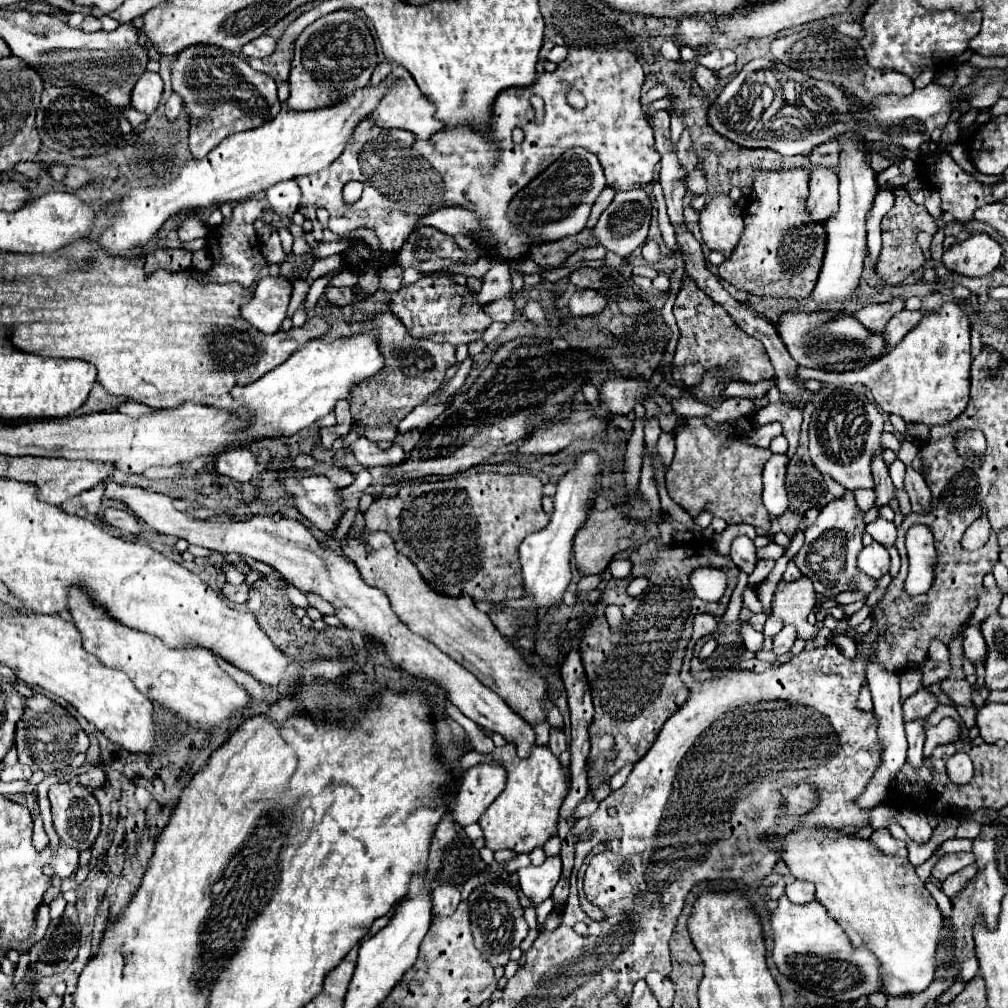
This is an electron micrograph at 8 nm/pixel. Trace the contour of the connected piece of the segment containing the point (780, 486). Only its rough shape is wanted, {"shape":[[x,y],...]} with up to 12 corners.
{"shape":[[773,453],[763,469],[763,505],[771,515],[789,507],[787,453]]}

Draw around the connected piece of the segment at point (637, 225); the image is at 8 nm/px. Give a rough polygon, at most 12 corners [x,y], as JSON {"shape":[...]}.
{"shape":[[643,189],[617,191],[591,233],[629,257],[645,243],[651,201]]}

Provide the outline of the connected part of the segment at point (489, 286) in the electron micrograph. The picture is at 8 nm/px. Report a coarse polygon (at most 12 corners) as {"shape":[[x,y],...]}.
{"shape":[[507,263],[483,275],[479,305],[505,297],[511,291]]}

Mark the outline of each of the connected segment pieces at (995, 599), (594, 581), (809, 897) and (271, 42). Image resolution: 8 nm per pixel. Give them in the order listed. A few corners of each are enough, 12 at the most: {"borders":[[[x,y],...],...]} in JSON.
{"borders":[[[1001,589],[983,591],[973,611],[971,623],[981,627],[989,615],[995,615]],[[599,575],[581,577],[579,595],[593,591],[603,579]],[[795,879],[785,887],[793,903],[815,901],[813,883]],[[259,35],[241,53],[265,59],[275,51],[271,35]]]}

